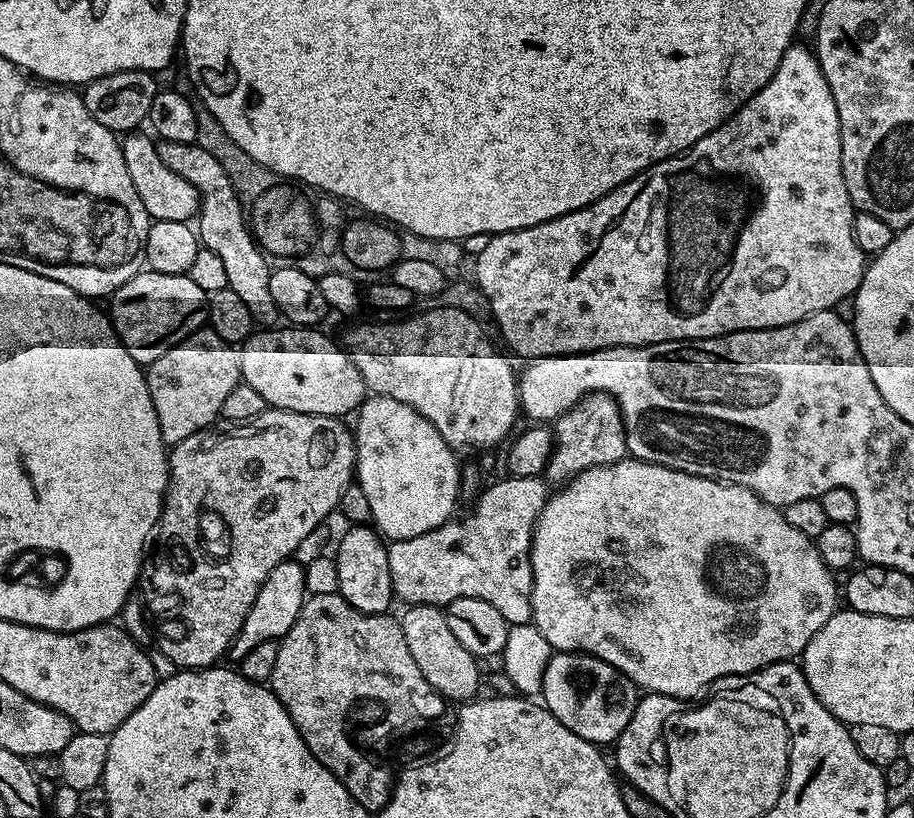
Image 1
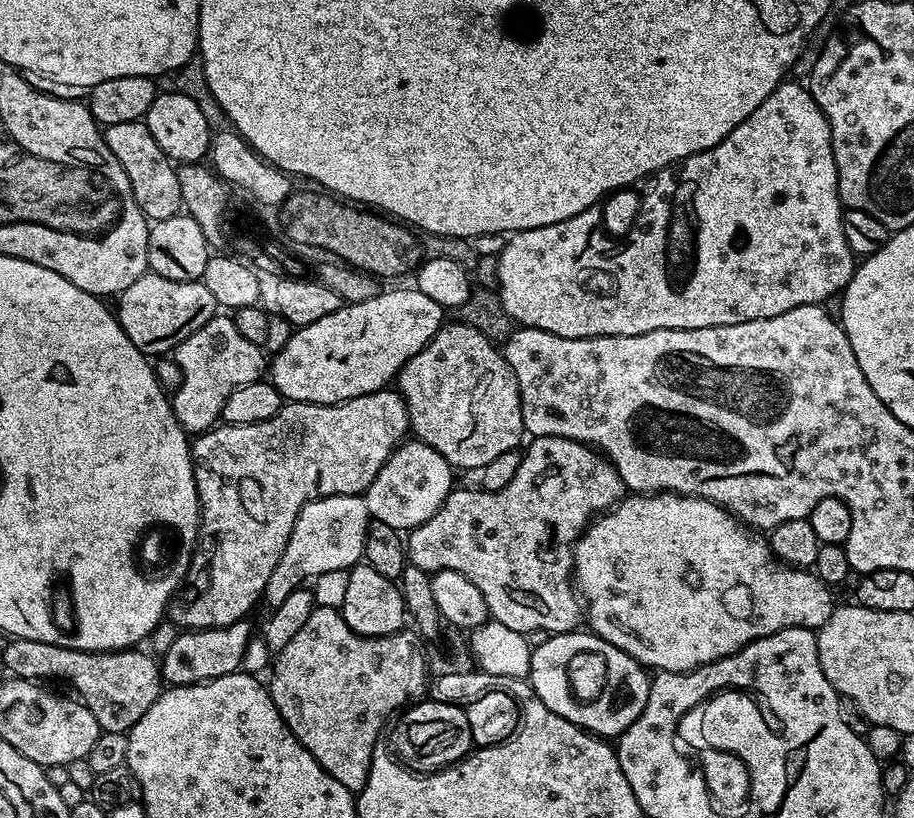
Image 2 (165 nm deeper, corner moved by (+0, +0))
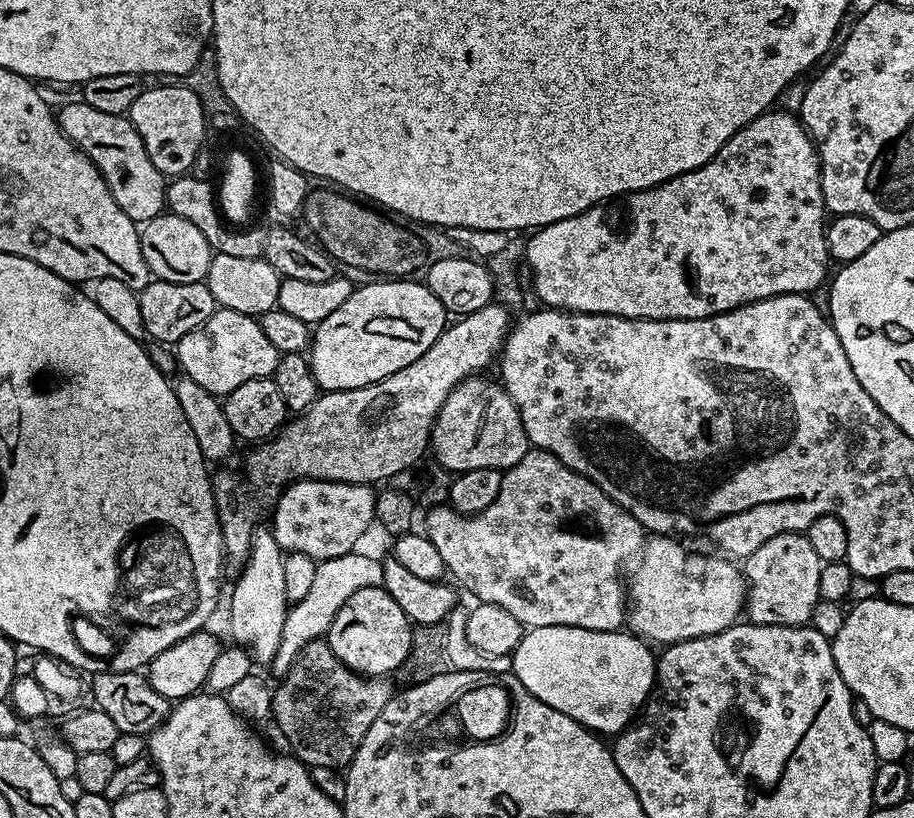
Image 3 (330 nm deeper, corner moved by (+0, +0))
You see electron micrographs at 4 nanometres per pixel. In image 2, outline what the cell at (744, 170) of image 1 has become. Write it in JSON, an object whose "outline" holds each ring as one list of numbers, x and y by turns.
{"outline":[[781,82,766,98,766,102,762,102,762,106,758,106,750,118,734,126,734,130,730,130,730,134,722,138,718,146,688,156,669,168,663,168,661,172,653,172,651,176,636,181,630,190,613,192,603,202,582,210,582,214,574,214,574,218,509,235,505,239,504,249,494,260,496,280,500,283,498,295,509,321,526,328,558,334,558,338,633,336,667,328,709,328,774,318,798,306,821,305,831,295,843,293,852,281,852,273,858,264,846,242,846,234,842,234,845,209,840,202,838,174,832,153,832,131,807,87,800,82,788,83]]}

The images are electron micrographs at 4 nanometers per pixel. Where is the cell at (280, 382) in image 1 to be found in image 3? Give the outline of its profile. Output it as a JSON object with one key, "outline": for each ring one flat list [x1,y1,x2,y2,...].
{"outline":[[384,278,379,281,381,284,364,284,361,288,359,285,352,291,350,298,346,298,346,302,342,302,342,306,338,306,338,310,330,314,330,318,315,325,310,336,310,351,306,357,320,390,341,392,377,384,382,382,382,378,390,378,390,374,398,374,398,370,410,366,410,362,422,358,422,354,426,354,426,350,434,346,446,327,446,313,442,302,434,298,427,283,415,284,414,280]]}

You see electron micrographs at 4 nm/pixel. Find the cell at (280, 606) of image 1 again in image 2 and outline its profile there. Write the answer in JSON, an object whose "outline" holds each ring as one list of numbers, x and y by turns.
{"outline":[[245,618,225,628,198,628,184,630,172,640,159,661,160,675,168,686,178,684,202,684,206,680,222,678,231,672,241,671,246,646,254,638,251,619]]}

